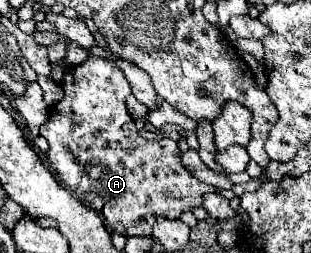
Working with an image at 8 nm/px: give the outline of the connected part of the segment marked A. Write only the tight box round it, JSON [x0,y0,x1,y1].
[41,55,218,237]

